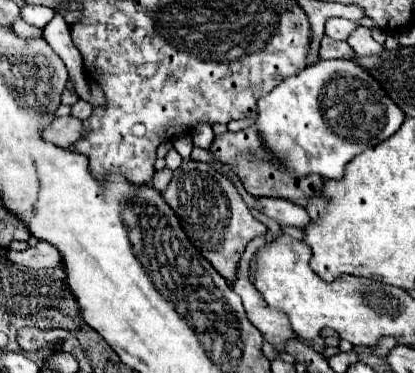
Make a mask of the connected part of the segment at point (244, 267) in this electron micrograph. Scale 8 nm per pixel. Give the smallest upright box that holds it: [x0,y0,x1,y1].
[231,243,297,353]

